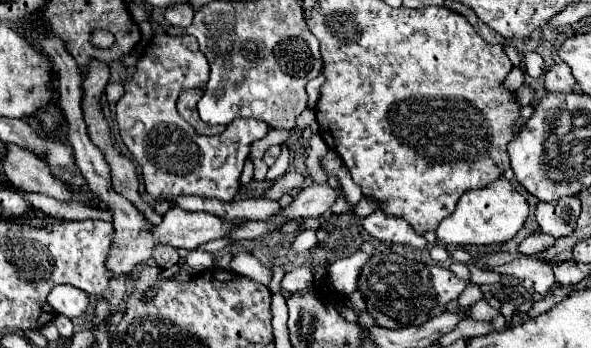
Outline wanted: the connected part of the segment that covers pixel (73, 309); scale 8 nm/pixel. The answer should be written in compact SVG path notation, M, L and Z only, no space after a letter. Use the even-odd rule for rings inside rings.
M70 286L52 288L48 300L54 312L66 318L78 318L88 308L88 294L78 288L70 288Z

